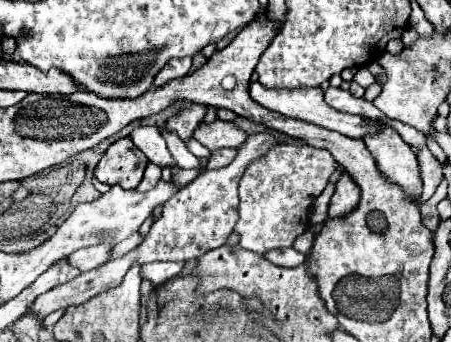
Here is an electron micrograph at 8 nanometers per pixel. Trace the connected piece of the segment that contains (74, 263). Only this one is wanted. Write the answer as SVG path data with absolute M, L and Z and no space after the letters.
M108 243L78 249L70 257L66 257L66 261L70 263L70 267L76 267L80 271L88 271L88 269L94 269L94 267L102 265L108 259L110 249L112 249L112 245L108 245Z

